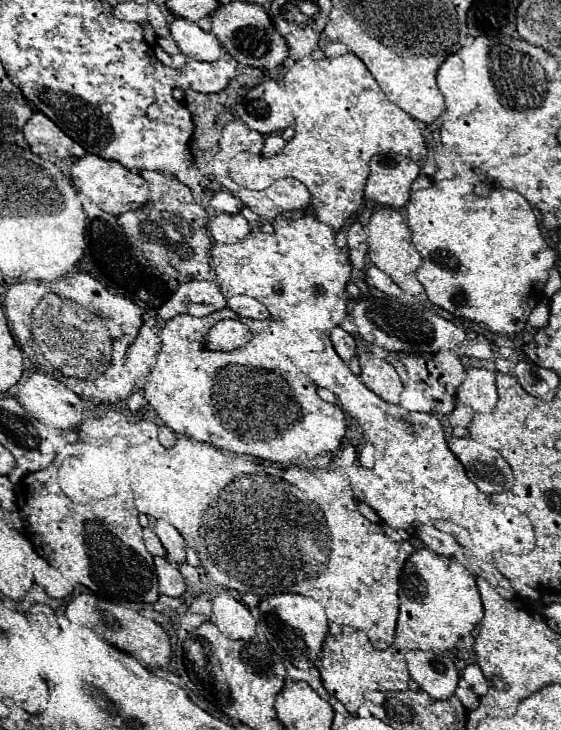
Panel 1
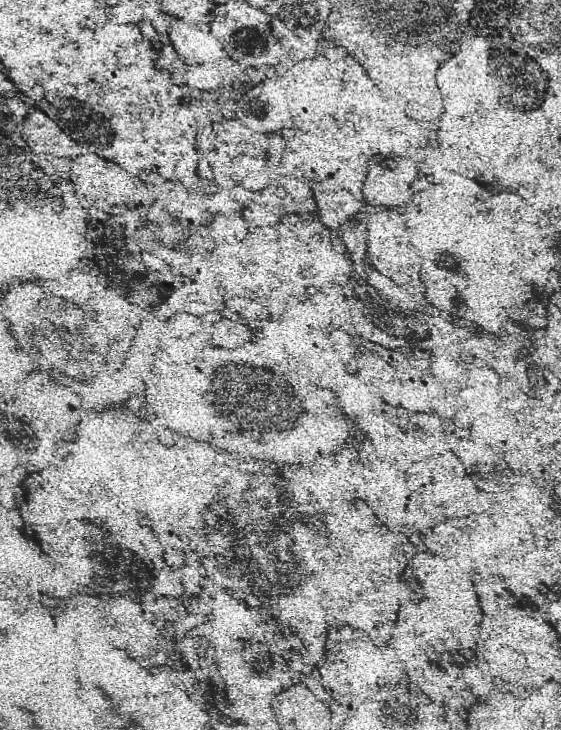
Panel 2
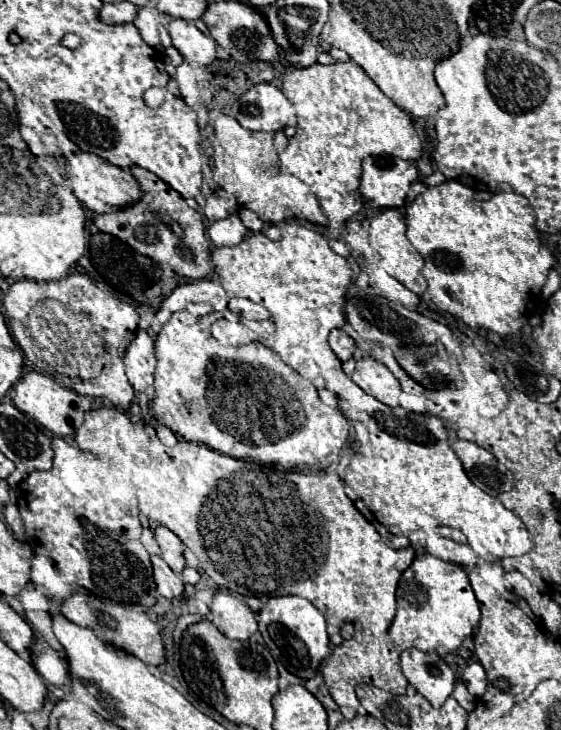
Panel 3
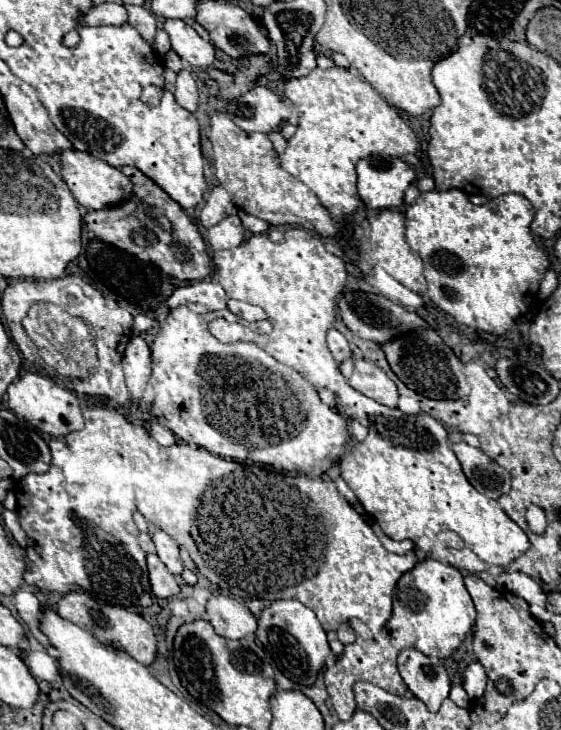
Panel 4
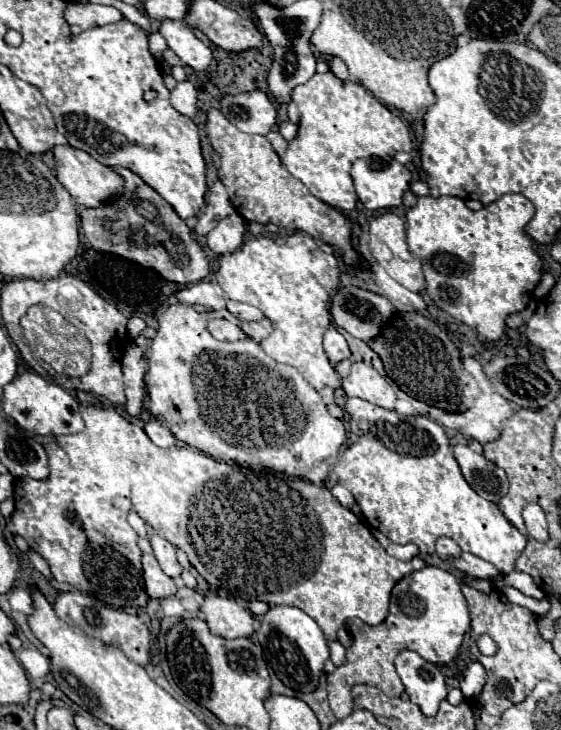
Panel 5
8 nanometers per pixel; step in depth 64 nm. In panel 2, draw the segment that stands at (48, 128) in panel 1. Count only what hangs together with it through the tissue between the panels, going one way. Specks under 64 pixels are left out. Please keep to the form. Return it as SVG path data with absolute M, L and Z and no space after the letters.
M34 106L28 108L28 116L24 120L24 138L34 154L50 154L56 158L76 158L84 154L82 146L78 146L62 128L52 126L50 118Z

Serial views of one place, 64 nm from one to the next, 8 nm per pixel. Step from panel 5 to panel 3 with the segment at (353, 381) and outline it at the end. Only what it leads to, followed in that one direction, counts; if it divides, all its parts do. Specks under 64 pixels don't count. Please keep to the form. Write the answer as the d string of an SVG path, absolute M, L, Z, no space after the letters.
M368 356L360 358L360 360L356 360L356 370L350 378L356 386L360 386L366 394L374 396L382 404L398 406L400 384L384 364L376 362Z

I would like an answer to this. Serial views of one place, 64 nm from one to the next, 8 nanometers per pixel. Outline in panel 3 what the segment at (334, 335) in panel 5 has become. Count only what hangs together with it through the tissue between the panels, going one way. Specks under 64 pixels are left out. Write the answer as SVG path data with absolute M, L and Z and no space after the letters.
M332 330L332 332L330 332L330 336L328 336L328 346L332 348L332 352L336 354L336 358L338 358L340 362L350 360L352 354L354 354L354 350L356 350L354 342L352 342L342 330Z

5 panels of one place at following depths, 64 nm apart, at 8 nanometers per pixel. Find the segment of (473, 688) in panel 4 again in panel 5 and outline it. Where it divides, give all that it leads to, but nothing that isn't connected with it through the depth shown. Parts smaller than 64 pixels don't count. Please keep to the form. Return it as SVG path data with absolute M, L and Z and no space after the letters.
M472 662L466 668L466 672L463 672L462 682L460 682L460 690L464 692L466 700L472 702L472 700L480 698L484 684L486 684L486 670L484 670L484 666L480 662Z

